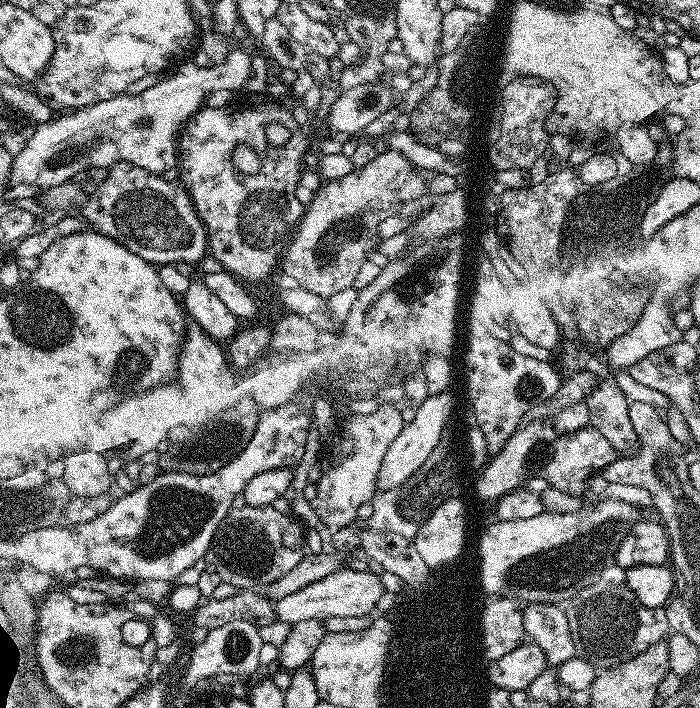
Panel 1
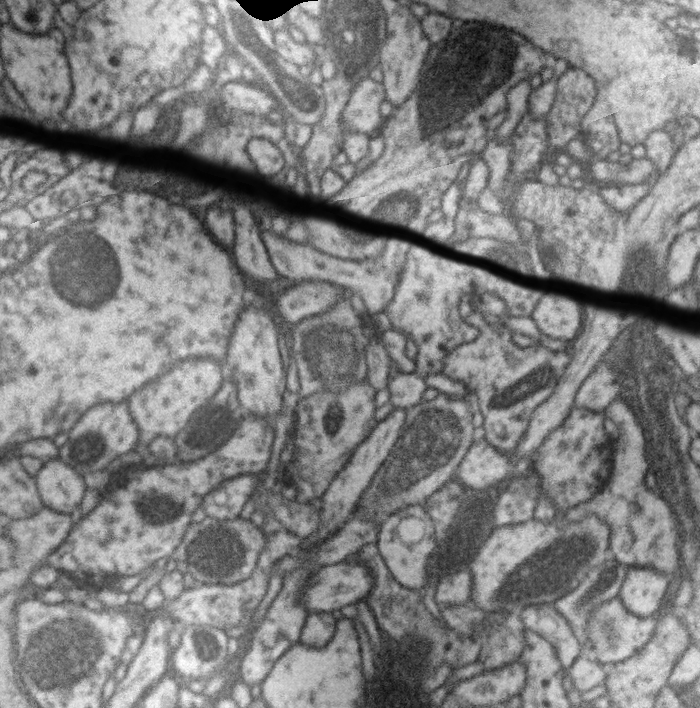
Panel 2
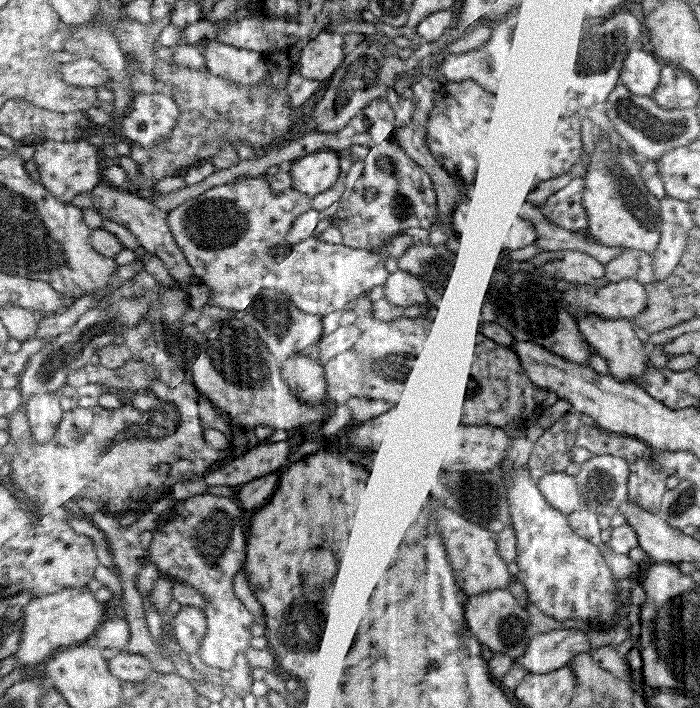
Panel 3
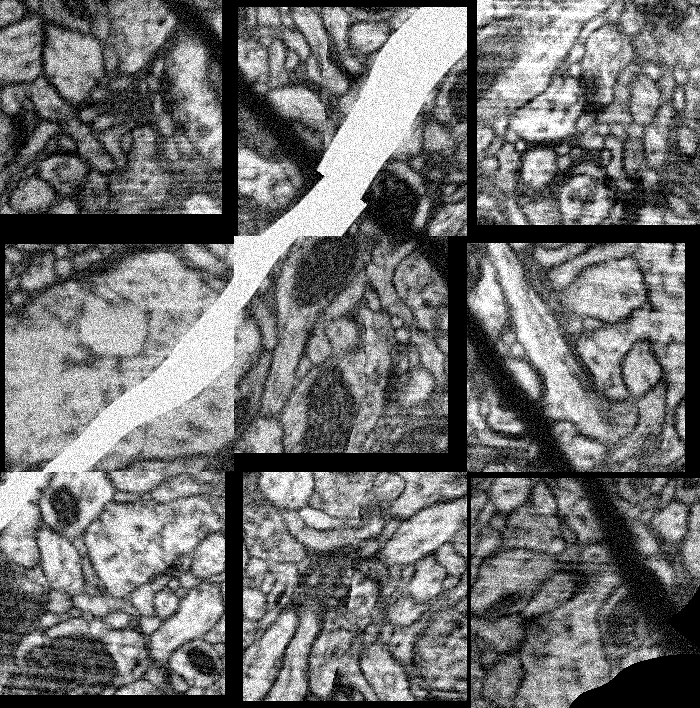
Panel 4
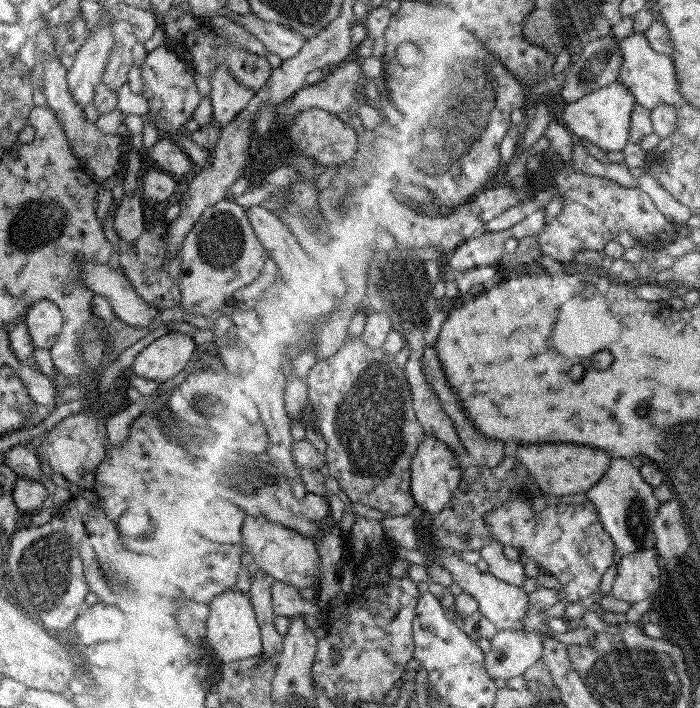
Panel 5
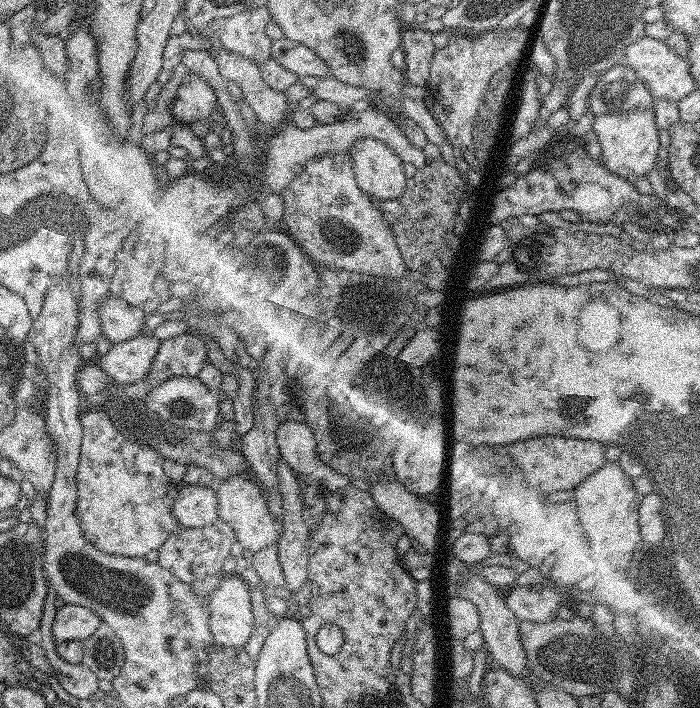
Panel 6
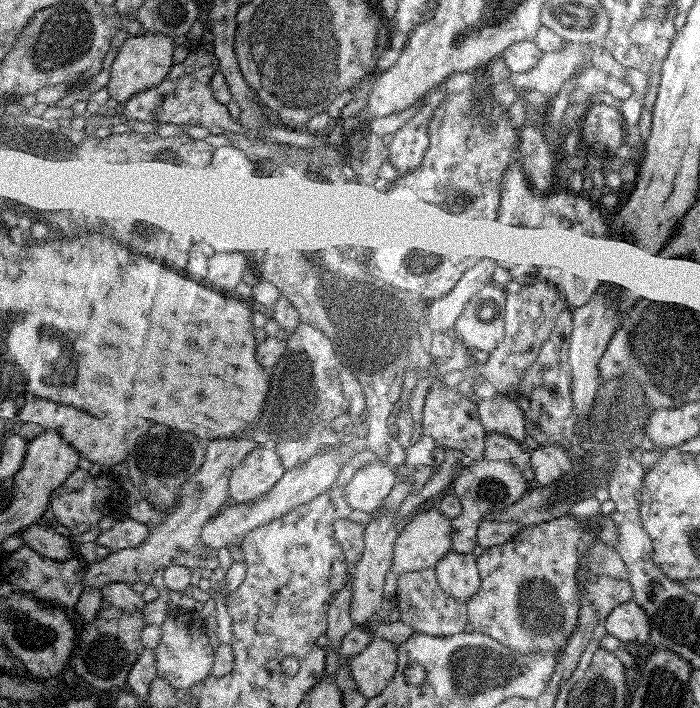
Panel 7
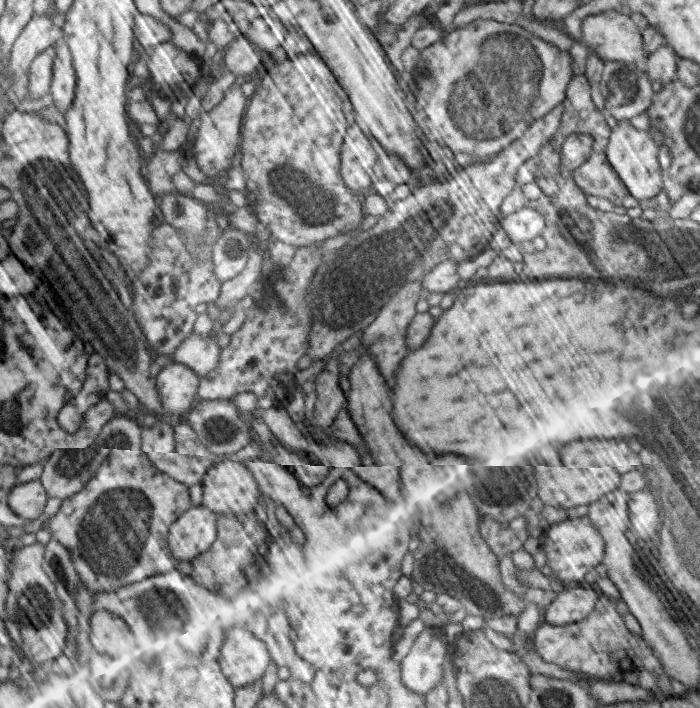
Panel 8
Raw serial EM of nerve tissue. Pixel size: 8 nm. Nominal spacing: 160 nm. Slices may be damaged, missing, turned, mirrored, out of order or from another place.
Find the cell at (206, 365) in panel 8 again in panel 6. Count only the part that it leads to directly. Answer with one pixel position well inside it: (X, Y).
(120, 320)

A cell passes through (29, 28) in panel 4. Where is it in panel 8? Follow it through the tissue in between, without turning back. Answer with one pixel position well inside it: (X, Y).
(614, 37)

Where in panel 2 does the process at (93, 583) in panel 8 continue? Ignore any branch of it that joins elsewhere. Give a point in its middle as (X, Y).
(573, 462)

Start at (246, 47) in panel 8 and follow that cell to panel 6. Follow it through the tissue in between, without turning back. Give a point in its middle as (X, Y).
(245, 34)

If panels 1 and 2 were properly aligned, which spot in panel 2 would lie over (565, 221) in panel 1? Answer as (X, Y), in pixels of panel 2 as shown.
(605, 244)

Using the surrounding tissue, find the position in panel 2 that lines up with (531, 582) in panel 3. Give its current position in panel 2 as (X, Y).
(132, 484)

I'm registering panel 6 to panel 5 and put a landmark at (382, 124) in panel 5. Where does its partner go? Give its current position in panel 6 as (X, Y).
(434, 151)

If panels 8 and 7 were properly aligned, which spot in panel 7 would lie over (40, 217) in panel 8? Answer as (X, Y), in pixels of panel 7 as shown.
(680, 350)

